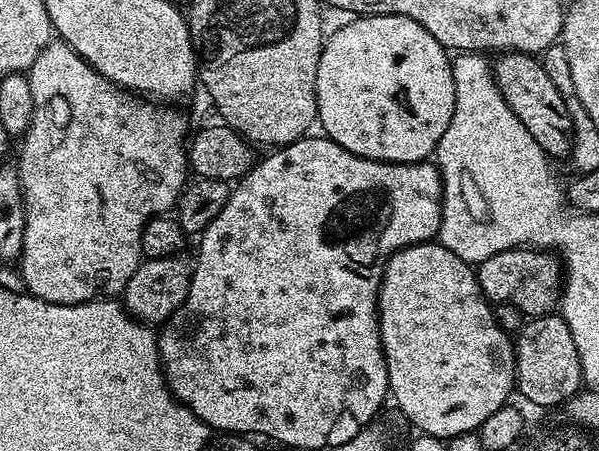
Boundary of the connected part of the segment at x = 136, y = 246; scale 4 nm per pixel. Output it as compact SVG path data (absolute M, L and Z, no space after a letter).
M62 41L47 43L45 49L37 53L37 61L33 61L26 76L29 81L29 89L33 89L33 113L27 126L27 132L21 136L23 148L19 151L19 161L17 161L24 199L25 241L21 264L23 263L23 275L27 278L26 290L37 296L38 299L44 299L57 305L75 305L100 297L122 296L126 283L144 258L141 245L143 226L152 217L166 216L170 212L167 210L170 207L172 210L178 204L179 195L189 182L187 119L181 112L171 108L174 106L160 105L158 102L148 101L146 98L116 87L114 83L98 75L69 44Z

